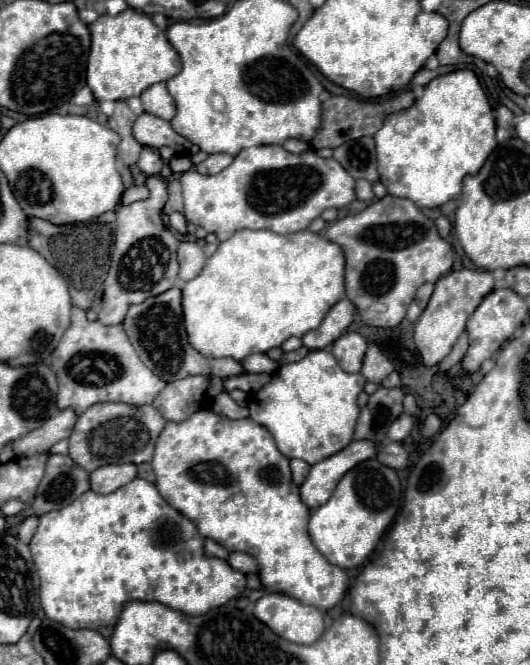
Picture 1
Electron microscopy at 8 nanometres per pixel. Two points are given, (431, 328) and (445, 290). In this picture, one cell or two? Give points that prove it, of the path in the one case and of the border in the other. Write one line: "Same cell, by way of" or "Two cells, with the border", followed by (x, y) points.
Same cell, by way of (430, 311)

